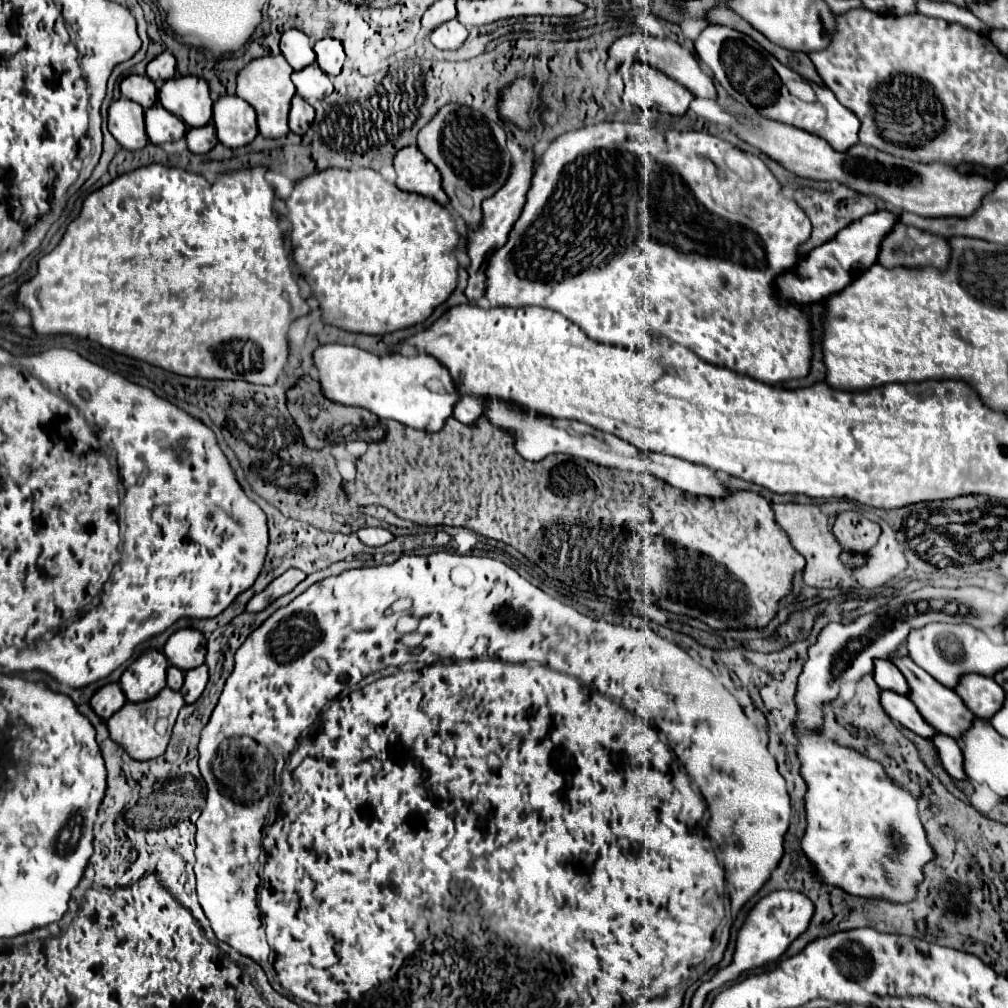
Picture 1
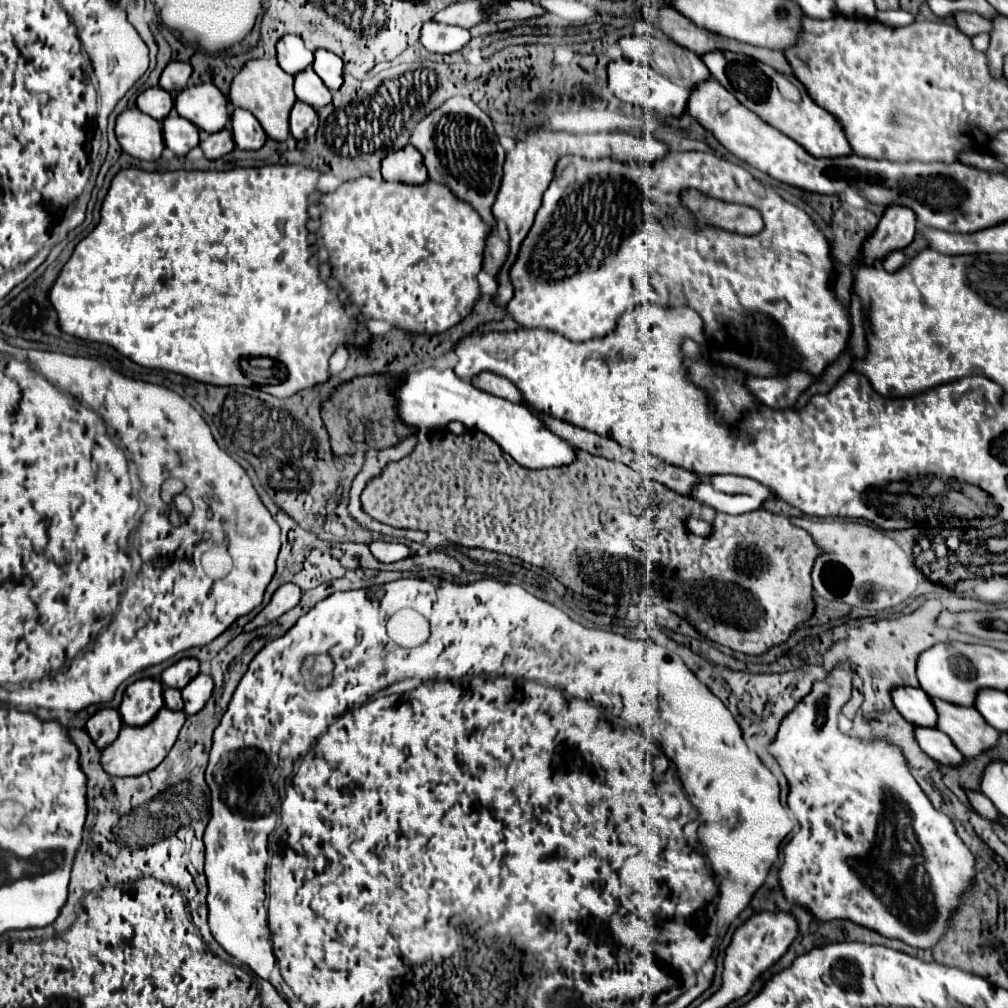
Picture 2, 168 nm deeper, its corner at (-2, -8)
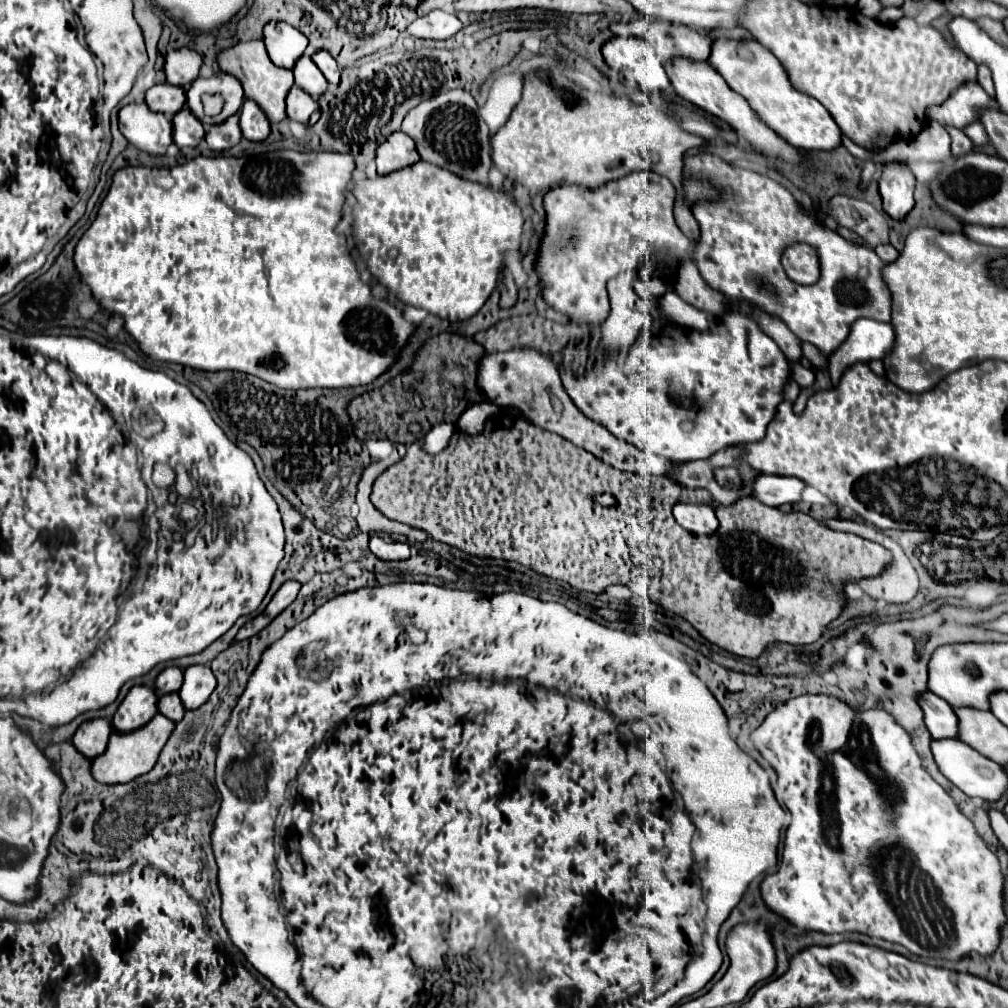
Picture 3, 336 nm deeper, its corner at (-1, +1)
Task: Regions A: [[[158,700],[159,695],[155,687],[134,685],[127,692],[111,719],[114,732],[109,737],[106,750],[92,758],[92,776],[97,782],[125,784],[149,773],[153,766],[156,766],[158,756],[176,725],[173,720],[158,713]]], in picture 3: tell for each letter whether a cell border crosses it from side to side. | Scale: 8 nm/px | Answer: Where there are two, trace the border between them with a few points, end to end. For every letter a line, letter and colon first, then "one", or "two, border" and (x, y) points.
A: two, border (157, 713), (146, 723), (134, 729), (114, 731)

